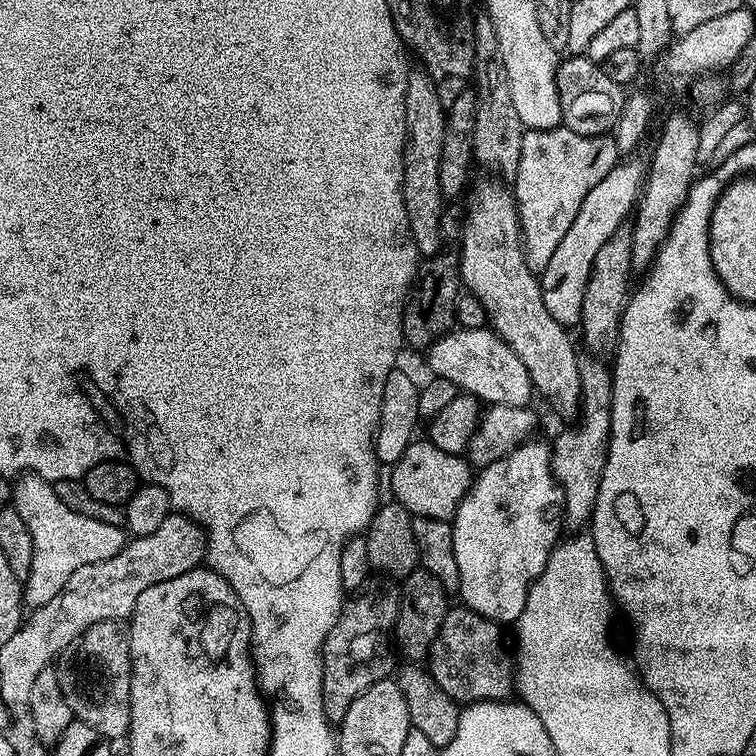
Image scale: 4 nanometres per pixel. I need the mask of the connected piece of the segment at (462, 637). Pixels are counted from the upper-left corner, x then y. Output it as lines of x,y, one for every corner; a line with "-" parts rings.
463,606
449,607
446,618
434,638
426,657
426,667
434,682
446,690
451,700
506,700
514,692
514,656
504,645
501,625
482,618

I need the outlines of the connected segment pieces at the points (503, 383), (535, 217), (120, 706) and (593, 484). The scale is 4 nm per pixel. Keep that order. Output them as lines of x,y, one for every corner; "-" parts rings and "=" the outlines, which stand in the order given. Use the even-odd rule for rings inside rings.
485,326
476,329
457,327
437,338
426,349
426,356
428,356
429,373
432,376
441,376
454,382
454,386
461,393
471,394
485,405
505,404
506,406
523,408
529,403
528,399
534,396
532,379
526,366
522,364
522,358
518,358
518,354
514,354
512,347
499,334
493,332
491,327
=
566,127
547,128
546,130
527,129
522,138
522,158
518,162
518,174
514,177
516,213
520,216
520,233
524,235
524,257
526,266
534,273
546,270
558,242
562,242
566,230
570,230
586,194
610,174
610,170
621,159
622,153
612,134
603,136
583,136
=
107,620
90,626
66,650
62,650
54,667
58,674
58,684
62,686
62,698
66,698
66,706
70,706
73,717
86,726
94,726
98,734
109,742
127,737
130,726
130,682
132,681
132,659
128,645
128,633
117,621
=
585,359
580,365
580,377
582,378
582,398
580,399
580,415
578,422
573,423
565,432
556,436
556,441
551,441
552,473
556,483
564,491
563,523
572,527
572,530
580,530
592,519
592,511
598,498
598,486
602,482
602,470
608,461
608,439
610,438
610,410
612,409
612,374
609,365
599,364
596,360

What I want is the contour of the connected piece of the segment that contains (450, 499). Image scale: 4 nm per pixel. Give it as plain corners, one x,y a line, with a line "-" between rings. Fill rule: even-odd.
427,438
413,439
406,446
402,458
391,465
392,496
395,503
400,504
413,516
438,518
451,521
456,515
456,507
468,493
474,479
473,465
463,455
455,456
446,450
438,450

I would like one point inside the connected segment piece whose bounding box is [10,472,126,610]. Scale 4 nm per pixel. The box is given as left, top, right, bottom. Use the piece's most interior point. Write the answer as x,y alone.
64,540

